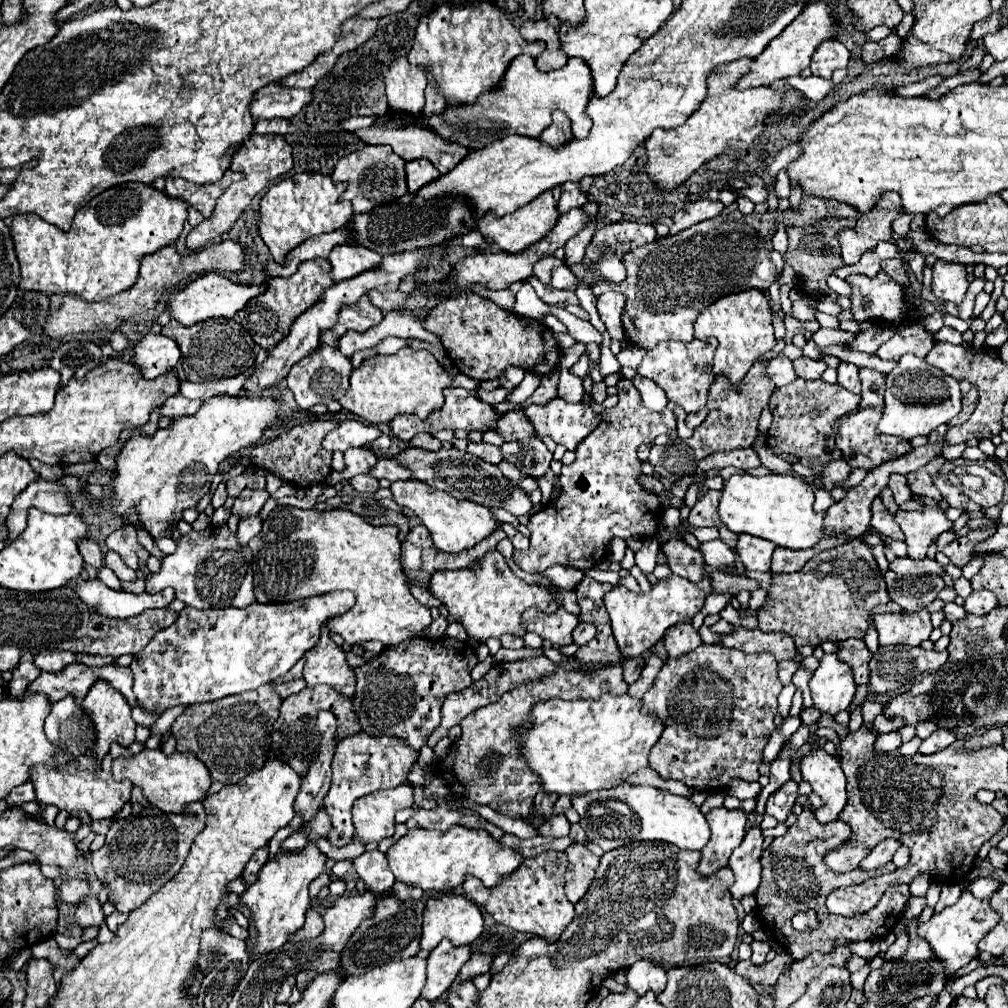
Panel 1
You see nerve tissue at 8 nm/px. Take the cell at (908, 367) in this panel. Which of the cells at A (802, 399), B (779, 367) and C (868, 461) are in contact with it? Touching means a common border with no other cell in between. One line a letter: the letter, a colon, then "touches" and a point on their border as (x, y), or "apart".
A: apart
B: apart
C: touches (882, 414)

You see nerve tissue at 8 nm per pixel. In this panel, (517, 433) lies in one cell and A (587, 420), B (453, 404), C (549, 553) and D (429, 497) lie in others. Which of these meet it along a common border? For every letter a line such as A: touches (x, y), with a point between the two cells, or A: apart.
A: touches (529, 422)
B: touches (496, 422)
C: apart
D: apart

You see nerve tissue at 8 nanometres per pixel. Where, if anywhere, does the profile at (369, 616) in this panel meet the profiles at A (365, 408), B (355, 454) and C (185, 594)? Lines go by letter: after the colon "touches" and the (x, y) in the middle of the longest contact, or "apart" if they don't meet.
A: apart
B: apart
C: touches (252, 572)

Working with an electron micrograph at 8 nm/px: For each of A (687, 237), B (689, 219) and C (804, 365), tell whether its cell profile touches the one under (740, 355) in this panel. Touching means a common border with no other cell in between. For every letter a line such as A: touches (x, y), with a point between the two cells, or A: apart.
A: touches (704, 310)
B: apart
C: apart

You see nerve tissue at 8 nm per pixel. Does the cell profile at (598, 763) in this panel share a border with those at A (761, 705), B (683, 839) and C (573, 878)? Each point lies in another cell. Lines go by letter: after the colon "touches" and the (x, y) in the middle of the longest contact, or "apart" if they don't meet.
A: touches (660, 734)
B: touches (599, 790)
C: apart

